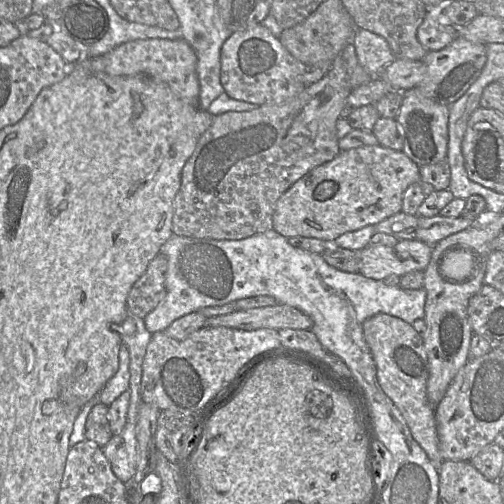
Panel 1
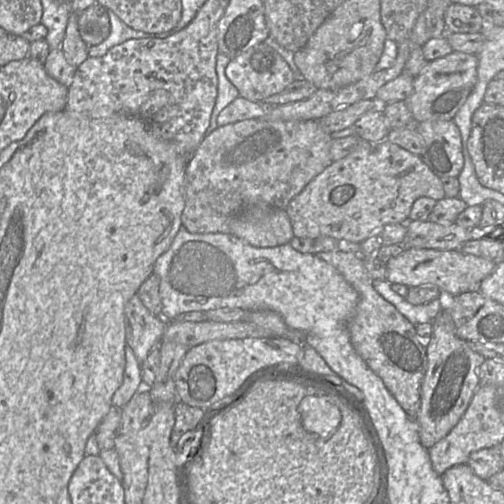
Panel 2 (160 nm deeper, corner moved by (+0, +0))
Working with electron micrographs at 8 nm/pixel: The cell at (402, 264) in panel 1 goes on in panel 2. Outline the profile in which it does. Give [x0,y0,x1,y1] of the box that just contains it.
[385,248,496,297]

